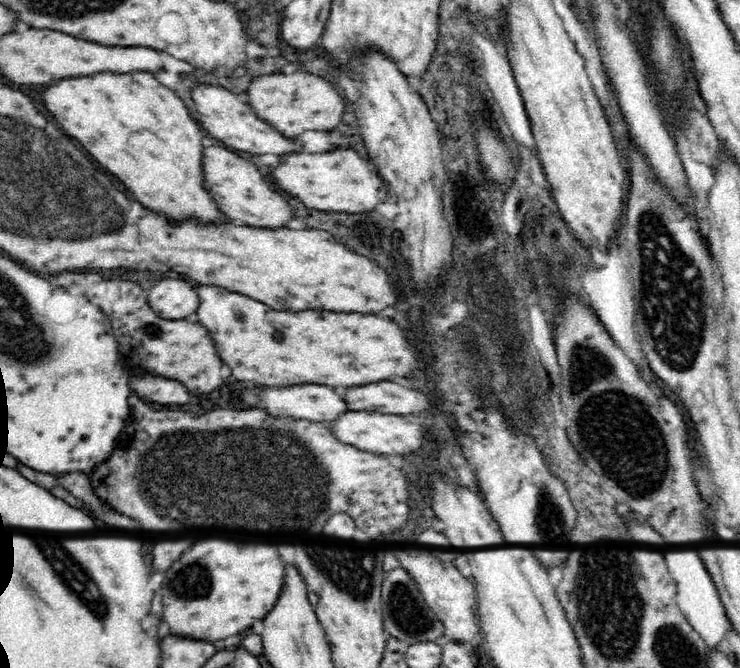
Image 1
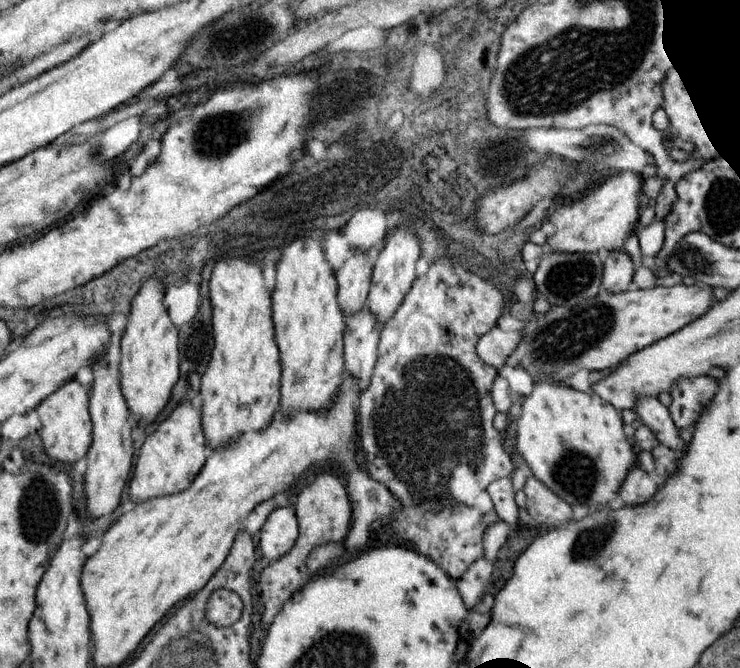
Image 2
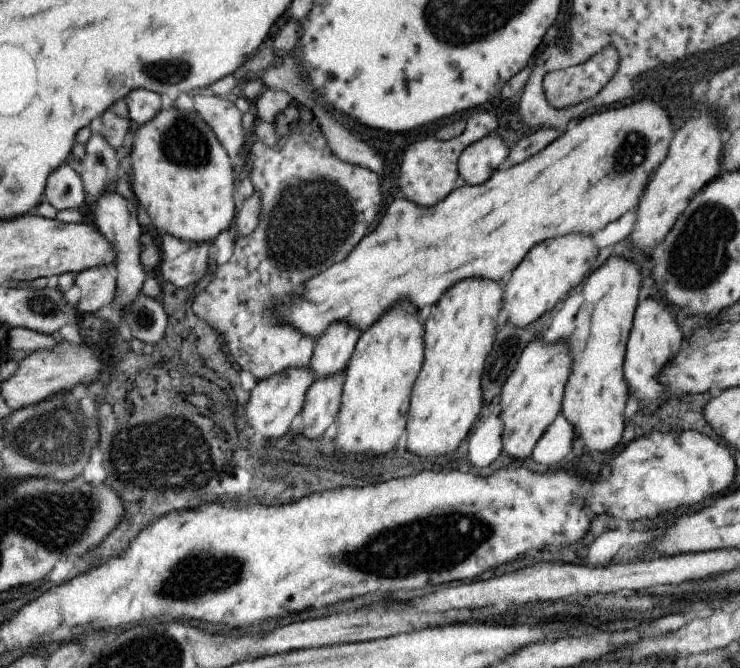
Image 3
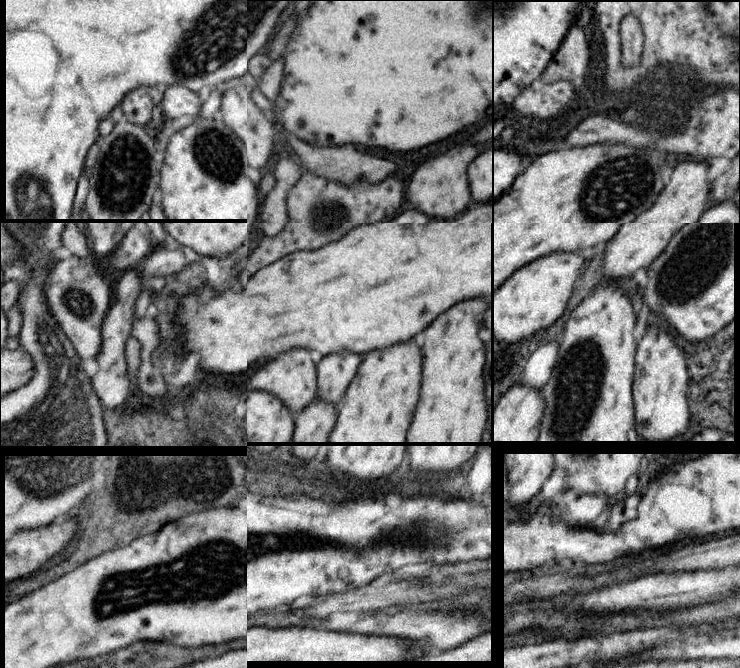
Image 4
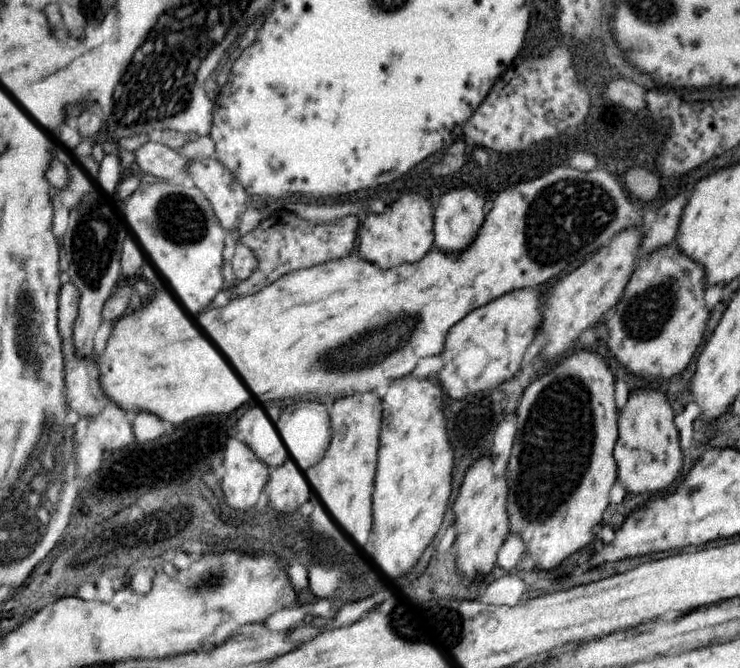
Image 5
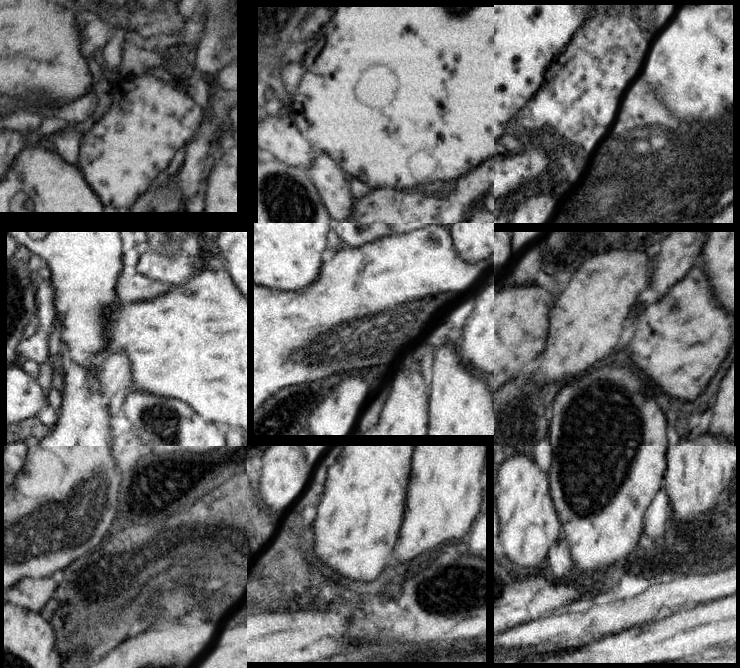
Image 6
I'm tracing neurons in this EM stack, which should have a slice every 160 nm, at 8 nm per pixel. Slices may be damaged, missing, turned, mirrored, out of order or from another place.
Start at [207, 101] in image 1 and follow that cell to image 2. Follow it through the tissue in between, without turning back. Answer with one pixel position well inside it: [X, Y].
[110, 457]

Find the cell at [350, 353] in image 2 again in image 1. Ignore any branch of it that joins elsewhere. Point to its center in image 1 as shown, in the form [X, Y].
[314, 404]

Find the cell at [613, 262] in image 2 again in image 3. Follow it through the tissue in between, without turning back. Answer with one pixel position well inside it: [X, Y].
[98, 286]

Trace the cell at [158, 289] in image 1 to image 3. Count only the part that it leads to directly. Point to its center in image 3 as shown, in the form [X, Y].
[481, 159]

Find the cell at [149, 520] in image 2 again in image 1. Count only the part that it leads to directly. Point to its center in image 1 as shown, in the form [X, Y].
[143, 133]

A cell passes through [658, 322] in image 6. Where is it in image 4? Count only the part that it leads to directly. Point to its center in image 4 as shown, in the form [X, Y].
[699, 283]

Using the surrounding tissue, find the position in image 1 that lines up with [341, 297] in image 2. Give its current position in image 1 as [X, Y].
[410, 392]

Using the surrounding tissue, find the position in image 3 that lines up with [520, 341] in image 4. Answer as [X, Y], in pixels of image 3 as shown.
[513, 344]

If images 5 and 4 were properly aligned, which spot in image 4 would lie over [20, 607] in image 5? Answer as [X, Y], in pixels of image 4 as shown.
[32, 574]

